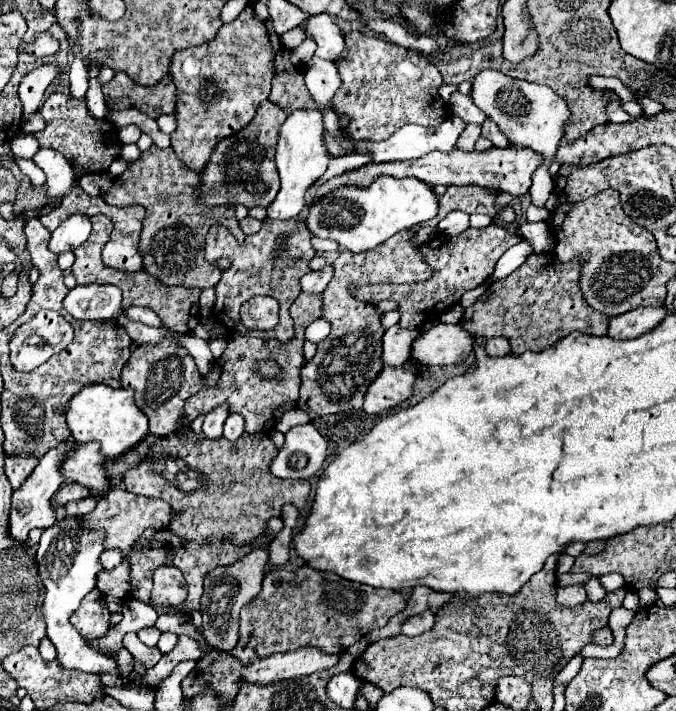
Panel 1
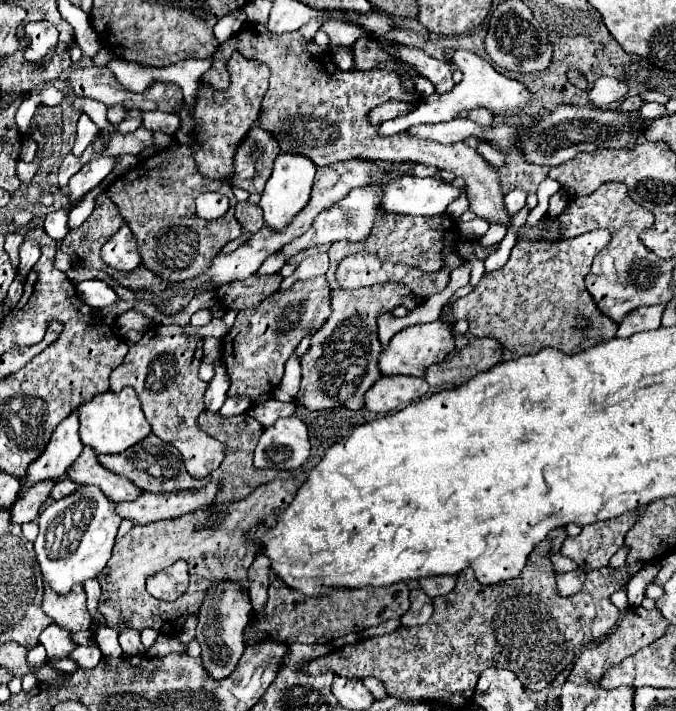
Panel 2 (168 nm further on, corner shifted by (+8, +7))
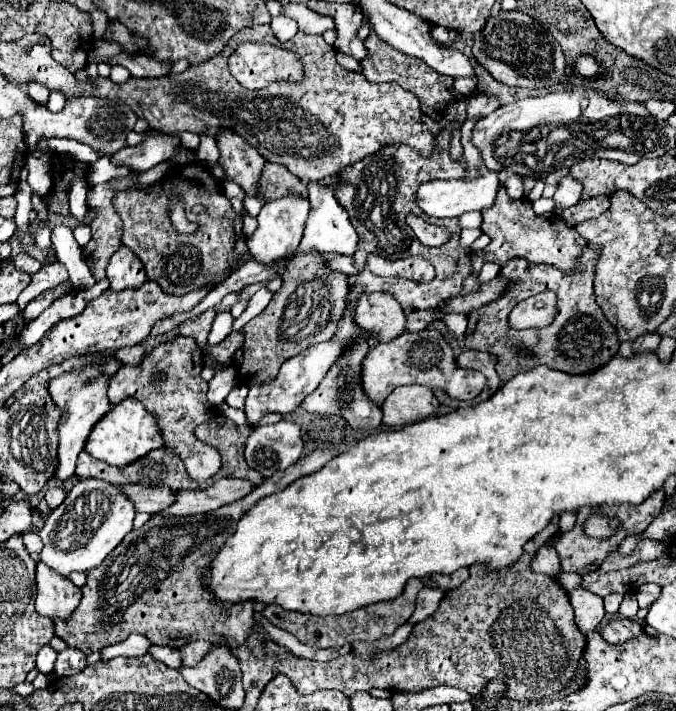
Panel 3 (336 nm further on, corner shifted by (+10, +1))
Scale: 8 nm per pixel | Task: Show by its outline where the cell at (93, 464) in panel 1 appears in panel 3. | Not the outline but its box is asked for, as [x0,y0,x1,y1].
[121,485,175,513]

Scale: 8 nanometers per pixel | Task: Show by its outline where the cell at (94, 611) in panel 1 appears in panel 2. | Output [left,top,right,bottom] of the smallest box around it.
[41,585,91,631]

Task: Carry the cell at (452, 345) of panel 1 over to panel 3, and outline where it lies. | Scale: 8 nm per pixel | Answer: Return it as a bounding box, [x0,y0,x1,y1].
[361,329,485,405]

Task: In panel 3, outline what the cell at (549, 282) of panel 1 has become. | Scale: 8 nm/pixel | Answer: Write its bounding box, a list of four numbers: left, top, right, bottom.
[465,247,619,383]

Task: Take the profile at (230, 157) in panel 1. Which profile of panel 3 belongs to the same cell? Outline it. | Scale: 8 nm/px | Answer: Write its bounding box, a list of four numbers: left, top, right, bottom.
[257,163,307,199]

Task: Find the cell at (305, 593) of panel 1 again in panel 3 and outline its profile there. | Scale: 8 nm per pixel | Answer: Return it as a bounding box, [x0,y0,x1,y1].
[263,579,423,647]

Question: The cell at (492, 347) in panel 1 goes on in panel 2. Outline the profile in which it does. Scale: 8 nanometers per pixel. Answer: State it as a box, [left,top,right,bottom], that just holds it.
[423,337,503,387]

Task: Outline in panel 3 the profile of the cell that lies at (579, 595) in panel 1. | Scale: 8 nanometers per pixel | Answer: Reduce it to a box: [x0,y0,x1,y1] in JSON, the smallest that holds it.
[557,573,581,591]

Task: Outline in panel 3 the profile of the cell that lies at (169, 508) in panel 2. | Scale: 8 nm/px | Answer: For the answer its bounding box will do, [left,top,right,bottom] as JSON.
[159,479,253,515]

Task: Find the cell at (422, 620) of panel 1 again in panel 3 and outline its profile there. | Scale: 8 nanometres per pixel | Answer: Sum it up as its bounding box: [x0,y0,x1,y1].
[409,587,443,625]

